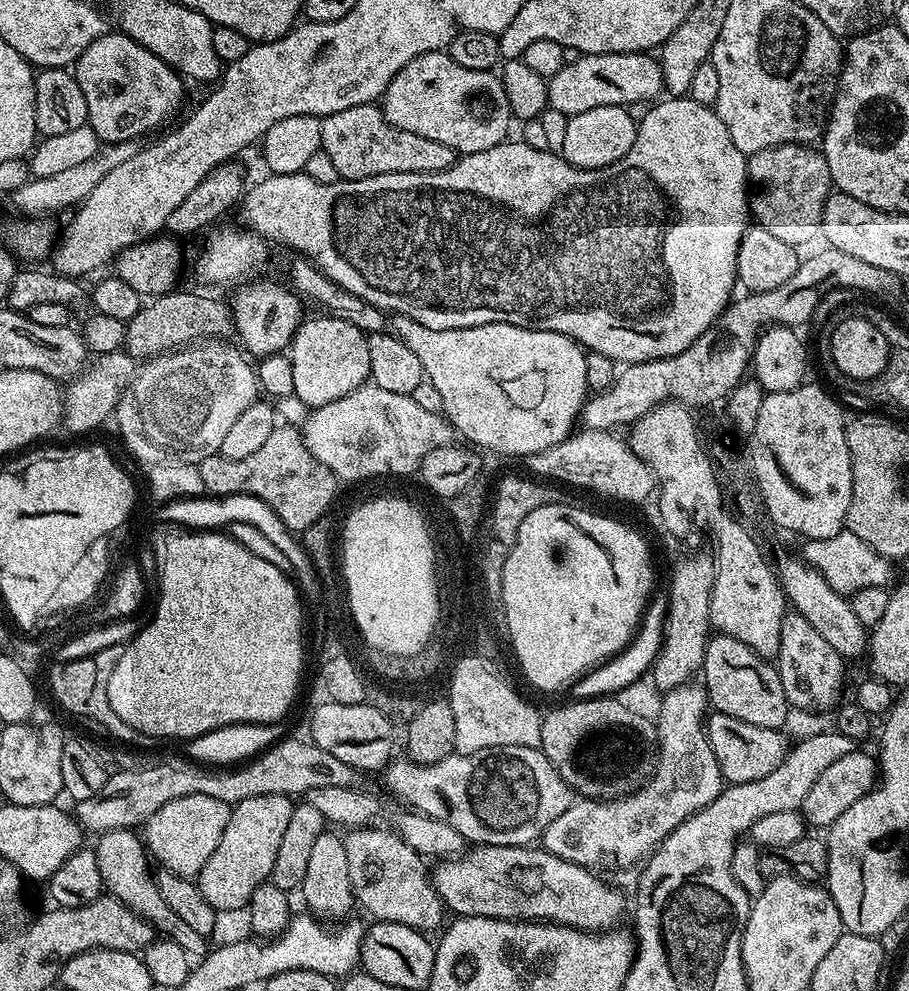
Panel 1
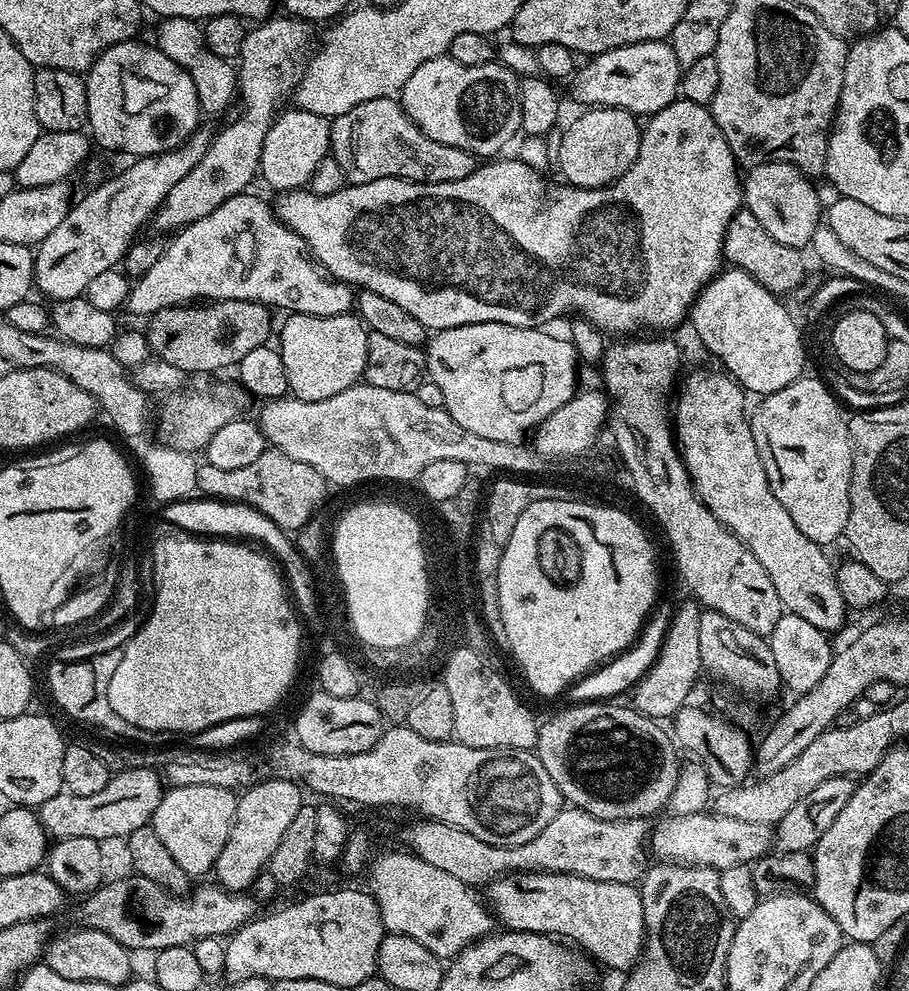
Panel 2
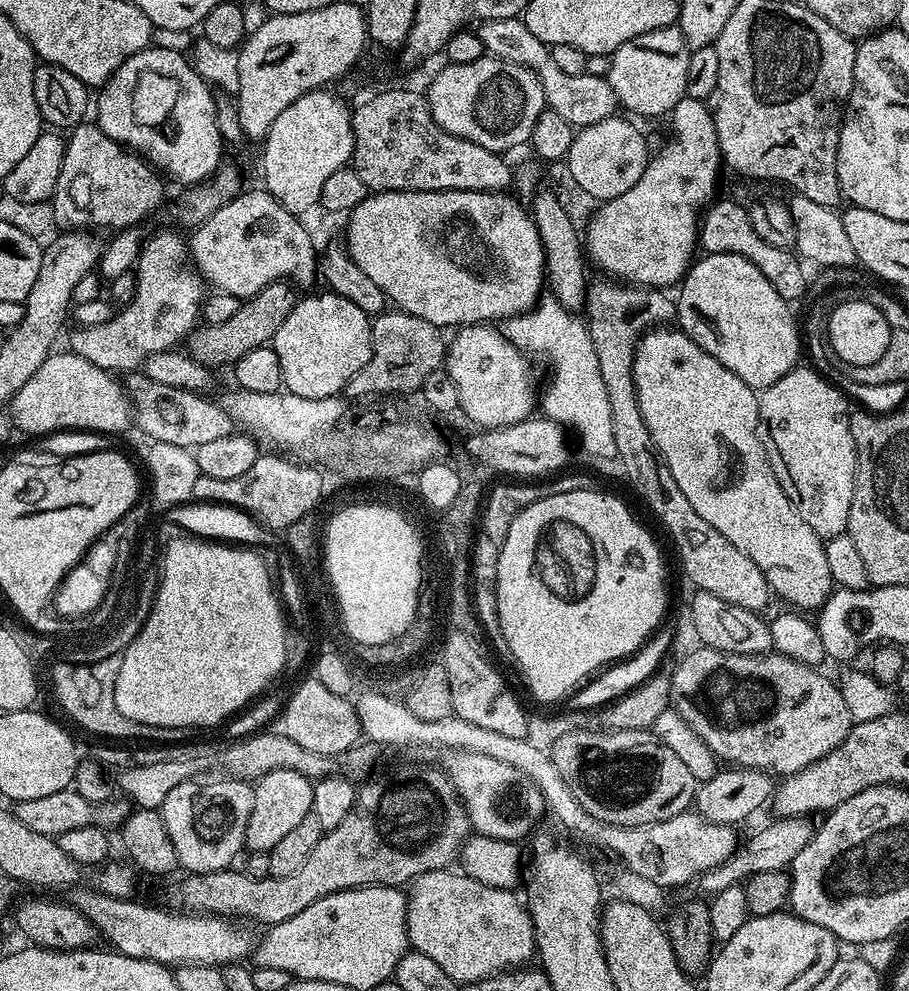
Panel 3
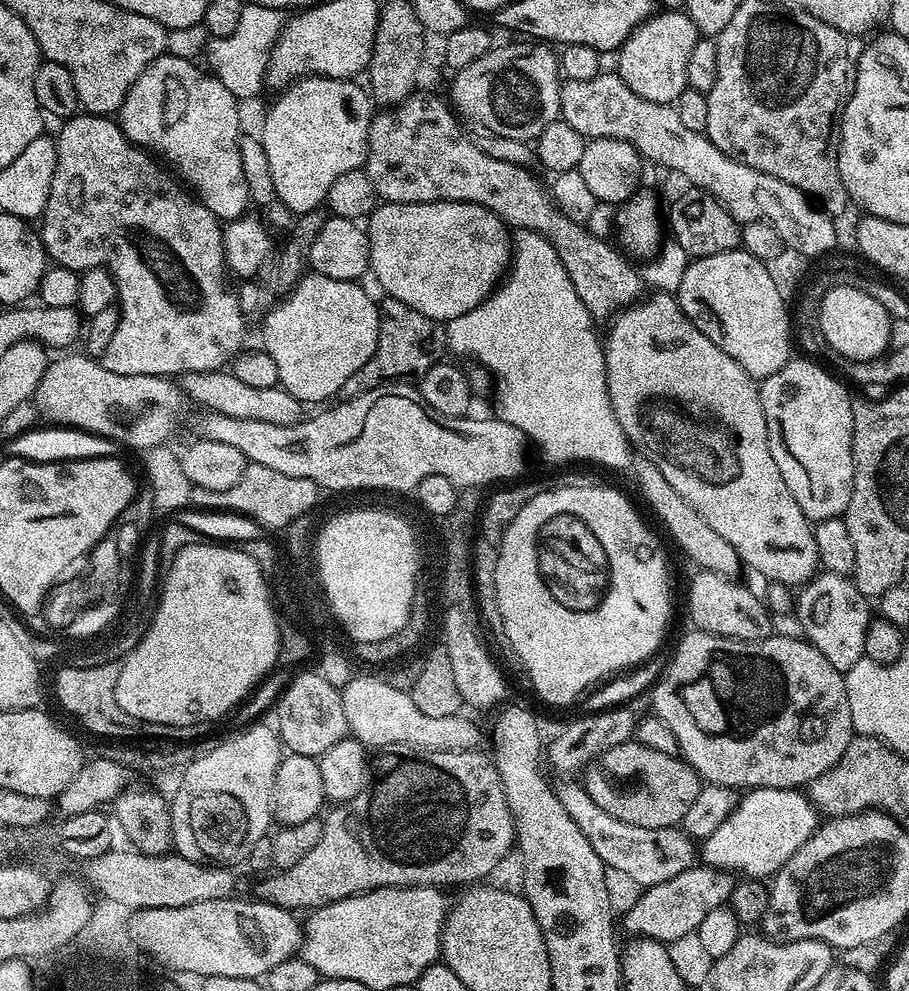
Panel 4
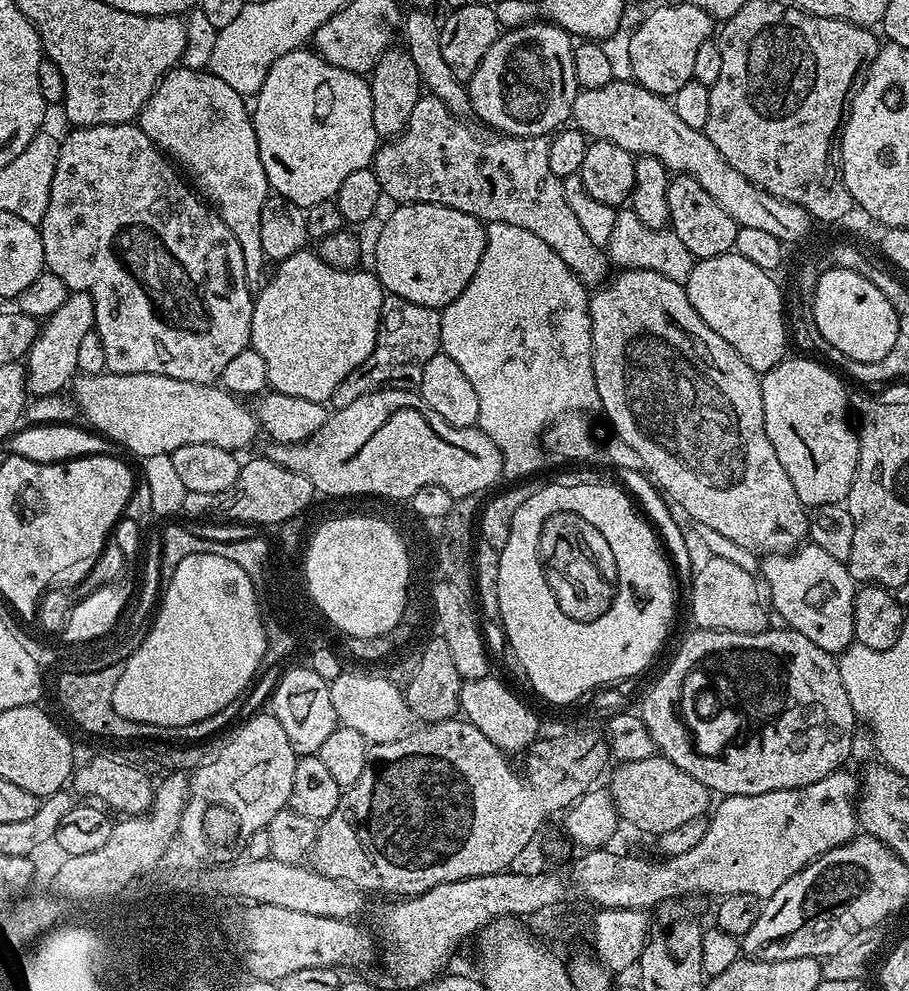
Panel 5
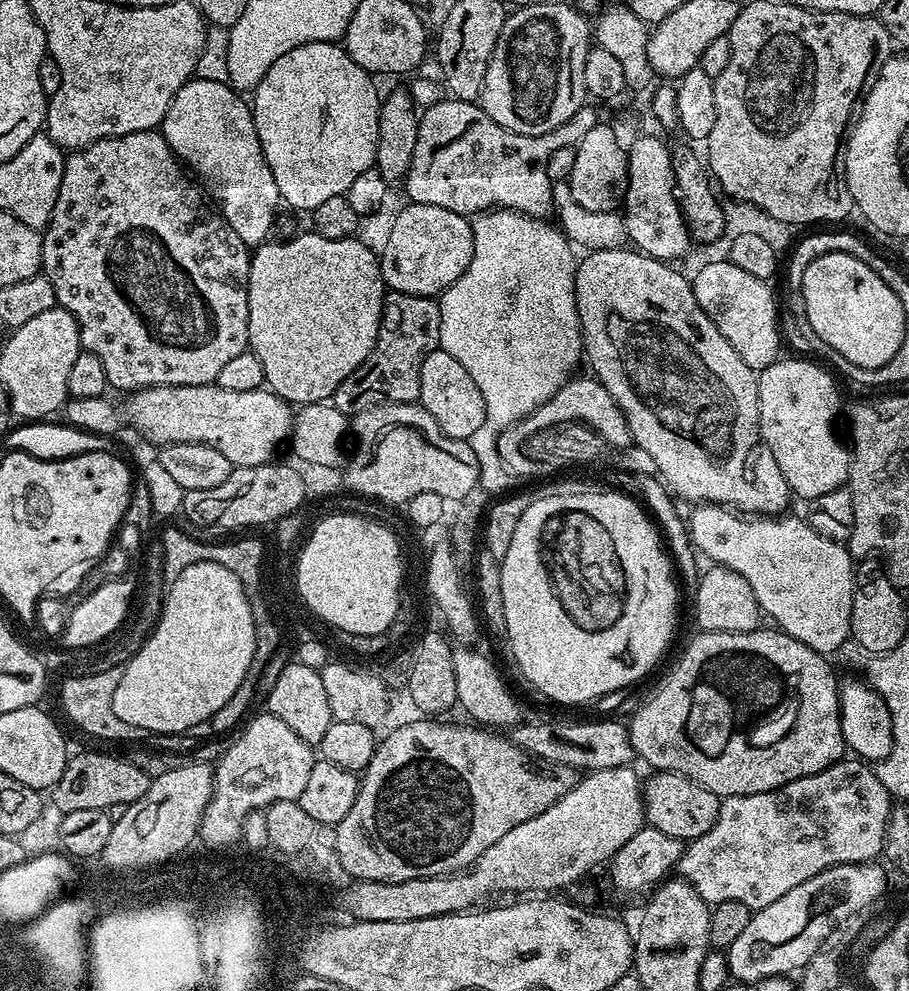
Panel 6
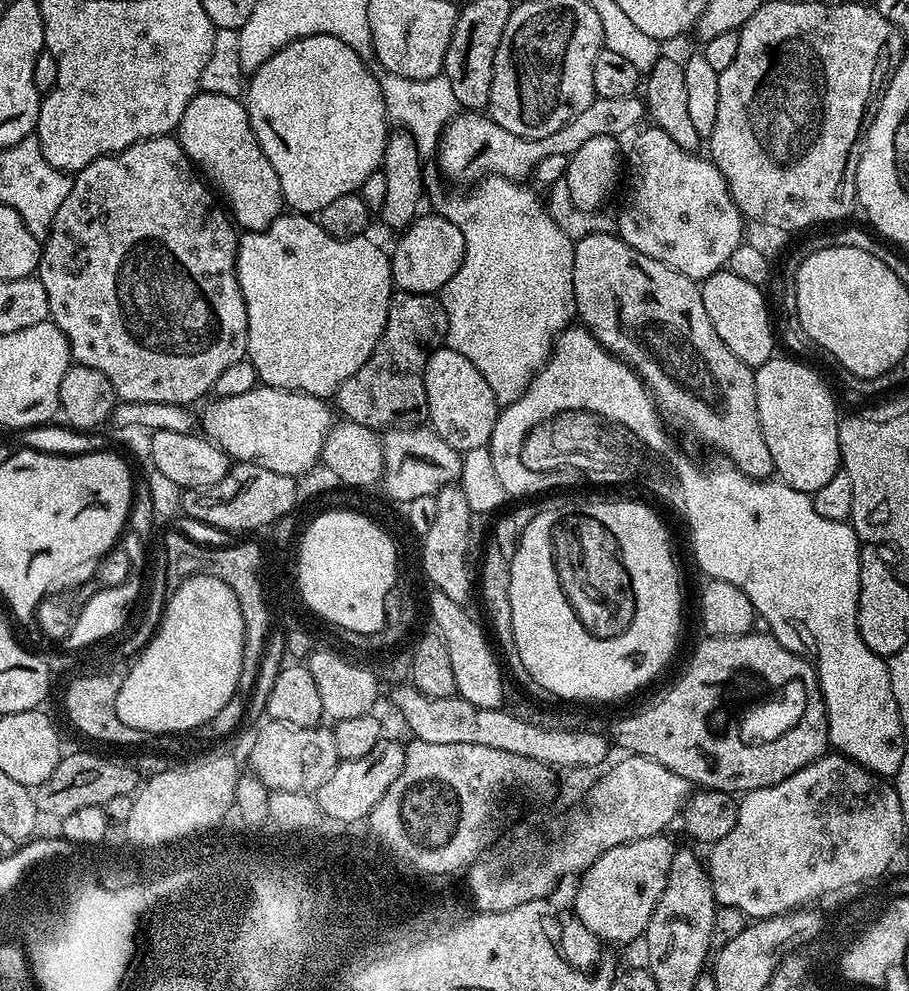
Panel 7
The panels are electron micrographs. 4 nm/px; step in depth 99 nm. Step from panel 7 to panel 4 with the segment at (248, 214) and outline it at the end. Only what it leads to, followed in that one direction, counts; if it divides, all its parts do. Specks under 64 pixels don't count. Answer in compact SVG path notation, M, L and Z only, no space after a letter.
M169 54L160 56L154 62L150 62L150 66L146 66L146 70L142 70L142 74L138 74L134 86L126 94L126 98L122 102L118 113L118 123L120 129L124 131L124 137L129 140L130 143L136 144L149 153L155 154L157 157L165 156L165 158L180 171L180 173L178 173L179 179L195 193L201 204L205 204L205 206L216 215L217 220L221 222L237 220L240 216L245 215L250 208L250 197L248 195L248 187L246 186L246 174L242 174L242 154L240 153L240 137L242 135L242 129L240 129L241 105L234 98L234 94L230 94L230 90L226 90L226 86L222 86L222 82L218 82L216 76L213 76L211 72L205 70L203 67L200 67L201 69L195 68L194 65L196 64L193 63L192 60L174 57Z

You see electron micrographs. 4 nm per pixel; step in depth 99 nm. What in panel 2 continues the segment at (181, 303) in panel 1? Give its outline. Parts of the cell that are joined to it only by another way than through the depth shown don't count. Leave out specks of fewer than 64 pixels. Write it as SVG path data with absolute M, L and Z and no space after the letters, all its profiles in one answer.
M220 300L163 308L149 317L144 333L151 353L186 374L235 367L257 346L269 341L271 311L252 300Z

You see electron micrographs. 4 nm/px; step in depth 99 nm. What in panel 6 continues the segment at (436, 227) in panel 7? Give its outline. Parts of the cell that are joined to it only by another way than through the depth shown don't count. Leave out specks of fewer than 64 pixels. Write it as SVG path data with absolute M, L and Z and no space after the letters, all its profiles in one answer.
M411 202L405 205L392 220L392 229L384 240L384 253L379 253L380 273L393 292L439 297L462 278L470 258L474 258L472 220L442 206Z

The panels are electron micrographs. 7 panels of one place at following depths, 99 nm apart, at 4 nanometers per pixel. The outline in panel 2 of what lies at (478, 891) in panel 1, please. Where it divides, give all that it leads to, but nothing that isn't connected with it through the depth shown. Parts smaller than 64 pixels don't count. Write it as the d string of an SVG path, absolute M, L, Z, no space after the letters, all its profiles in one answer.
M513 872L493 880L487 885L486 892L486 903L493 917L499 923L501 920L505 929L514 932L543 932L545 936L563 938L587 953L593 961L601 960L608 968L631 970L640 963L646 951L644 911L636 884L598 882L594 878L582 878L569 872Z

